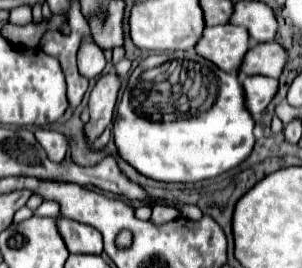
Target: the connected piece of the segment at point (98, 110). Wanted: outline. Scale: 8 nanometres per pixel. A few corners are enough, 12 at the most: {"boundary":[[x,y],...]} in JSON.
{"boundary":[[112,71],[90,93],[90,141],[112,123],[120,77]]}

